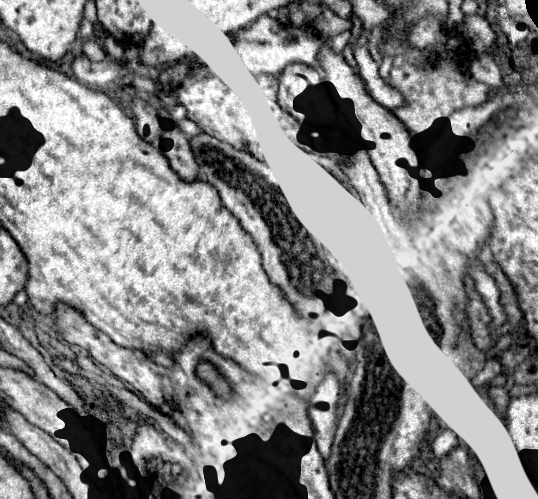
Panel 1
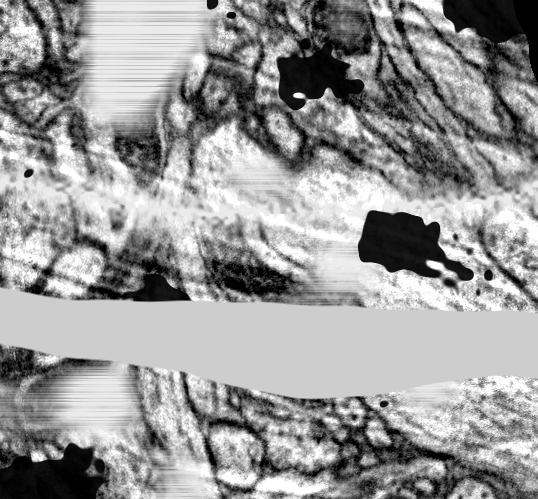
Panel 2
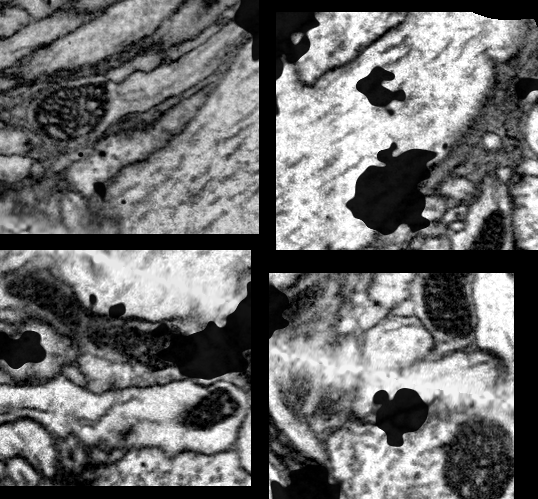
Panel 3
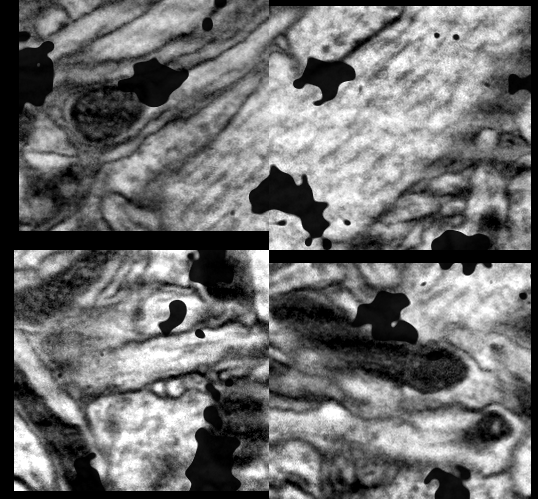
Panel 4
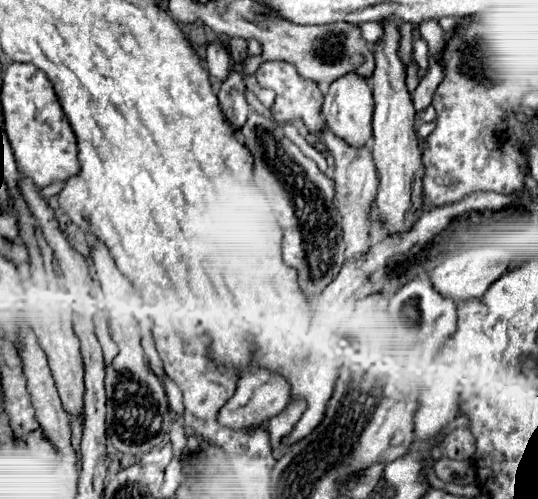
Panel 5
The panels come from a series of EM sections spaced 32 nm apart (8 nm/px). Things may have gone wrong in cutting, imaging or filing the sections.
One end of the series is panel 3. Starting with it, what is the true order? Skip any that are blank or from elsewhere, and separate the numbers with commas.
3, 4, 5, 2, 1

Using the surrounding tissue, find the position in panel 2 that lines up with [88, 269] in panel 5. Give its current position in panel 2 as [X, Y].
[409, 157]

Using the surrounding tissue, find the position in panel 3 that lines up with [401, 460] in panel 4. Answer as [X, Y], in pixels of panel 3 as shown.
[131, 436]

